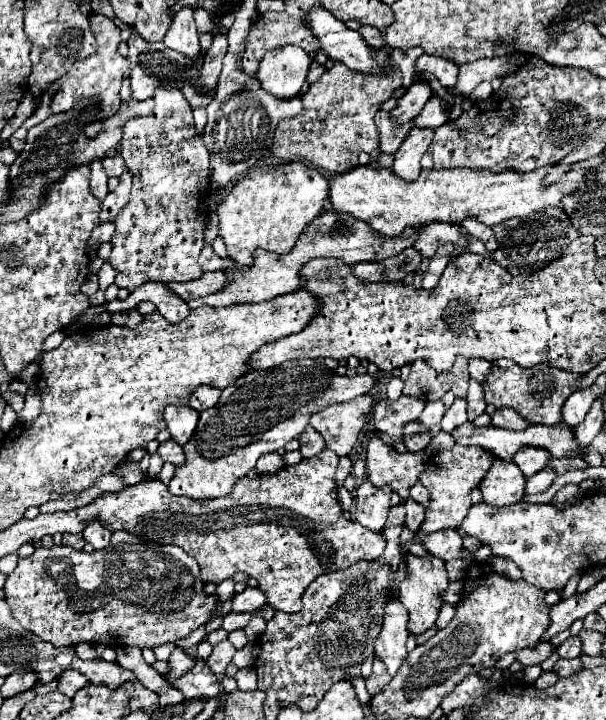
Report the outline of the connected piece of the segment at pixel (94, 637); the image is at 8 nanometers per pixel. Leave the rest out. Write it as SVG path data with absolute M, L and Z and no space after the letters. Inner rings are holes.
M117 531L111 537L109 547L93 553L75 551L71 547L39 547L31 557L19 559L15 571L5 583L5 601L11 607L11 615L39 639L53 643L55 647L73 647L79 641L91 645L135 645L157 647L187 637L199 625L207 623L215 609L215 595L203 593L203 581L199 567L177 545L157 545L143 541L131 533Z

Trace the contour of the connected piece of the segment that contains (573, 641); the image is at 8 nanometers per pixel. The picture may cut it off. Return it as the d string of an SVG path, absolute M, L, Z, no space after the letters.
M577 635L569 637L565 643L561 643L557 647L557 653L559 653L559 657L579 657L581 655L581 639Z

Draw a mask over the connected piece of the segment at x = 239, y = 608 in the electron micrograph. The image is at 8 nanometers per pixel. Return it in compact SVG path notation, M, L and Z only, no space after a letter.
M247 587L243 593L233 595L231 599L231 613L253 613L261 605L265 605L265 595L259 589Z

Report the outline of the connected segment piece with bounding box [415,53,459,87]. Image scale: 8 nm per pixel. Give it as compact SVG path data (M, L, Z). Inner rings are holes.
M423 53L415 63L415 71L419 71L419 73L427 71L427 73L435 75L443 87L453 87L457 83L457 71L459 69L449 59L441 59L441 57L433 57L433 55Z

